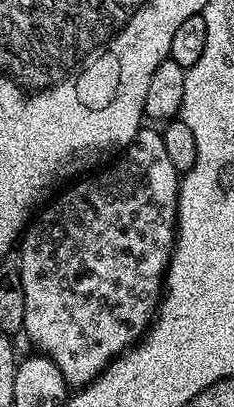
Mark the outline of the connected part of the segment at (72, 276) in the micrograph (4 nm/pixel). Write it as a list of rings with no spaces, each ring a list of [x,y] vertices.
[[[142,126],[141,130],[137,132],[137,136],[134,137],[133,143],[120,152],[104,169],[98,170],[88,177],[78,178],[72,185],[66,186],[26,226],[19,239],[21,276],[23,277],[23,335],[26,335],[37,346],[34,348],[40,354],[55,361],[55,365],[59,365],[59,373],[63,373],[63,377],[73,389],[80,389],[87,386],[88,383],[92,383],[113,360],[129,350],[148,331],[150,323],[155,318],[157,305],[161,302],[165,271],[169,267],[169,258],[173,255],[177,229],[177,198],[181,192],[181,180],[175,165],[171,165],[167,149],[163,146],[161,131],[153,127],[156,126]]]

